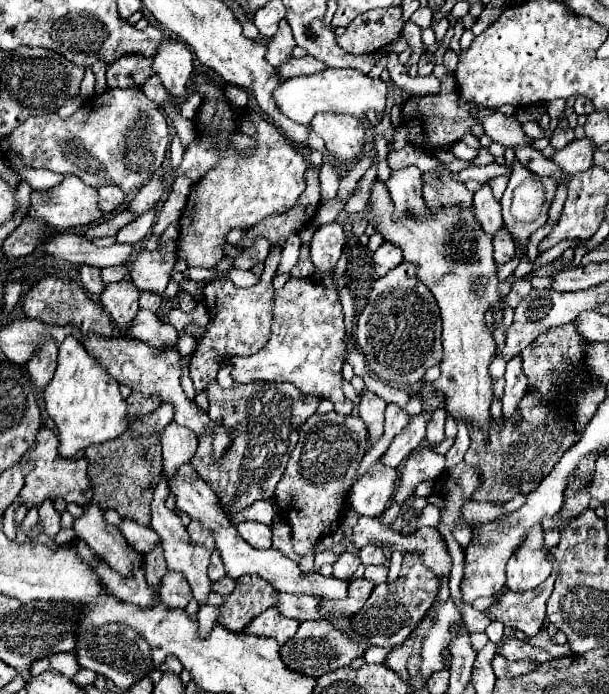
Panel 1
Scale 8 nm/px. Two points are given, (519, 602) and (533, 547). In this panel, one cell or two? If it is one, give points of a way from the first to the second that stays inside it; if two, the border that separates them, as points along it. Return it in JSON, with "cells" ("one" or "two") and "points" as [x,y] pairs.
{"cells":"two","points":[[511,591],[527,592],[535,590],[550,577],[552,563],[548,559],[547,553]]}

